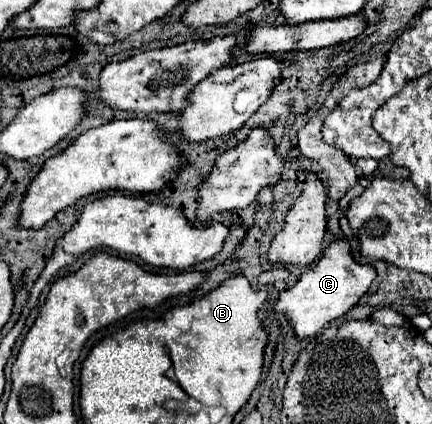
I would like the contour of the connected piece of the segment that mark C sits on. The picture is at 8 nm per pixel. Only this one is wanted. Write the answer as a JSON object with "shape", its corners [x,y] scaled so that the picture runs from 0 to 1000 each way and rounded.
{"shape":[[[799,566],[771,571],[743,604],[743,613],[706,642],[683,675],[655,684],[646,693],[646,708],[637,712],[632,731],[669,759],[669,769],[683,783],[688,802],[729,792],[748,769],[757,769],[766,755],[794,745],[808,736],[813,722],[826,717],[826,708],[850,689],[859,665],[868,660],[868,632],[850,623],[831,623],[813,604],[813,580]]]}

